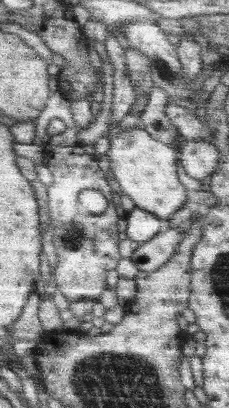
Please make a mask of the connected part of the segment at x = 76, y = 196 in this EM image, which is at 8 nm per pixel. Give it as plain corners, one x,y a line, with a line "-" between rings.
49,143
44,145
44,161
52,171
54,181
48,187
49,193
49,216
51,216
51,225
55,230
53,241
58,254
58,265
55,271
58,288
70,303
79,302
79,300
100,299
108,286
108,276
111,270
118,270
118,266
123,258
121,256
120,242
125,236
119,231
117,222
121,216
117,210
107,209
103,214
88,214
83,209
80,198
81,193
89,188
99,188
95,186
97,178
85,172
85,166
91,164
91,158
87,158
84,148
81,145
76,146
51,146

